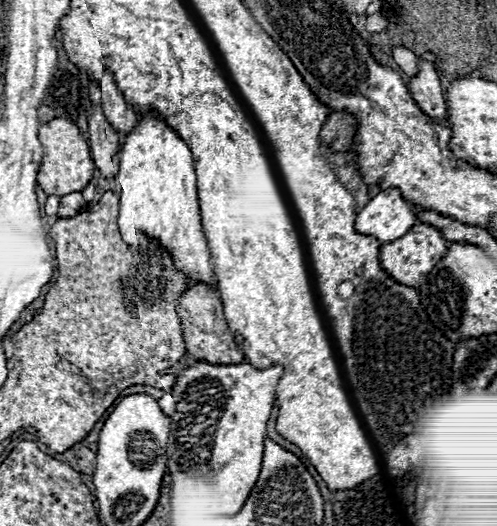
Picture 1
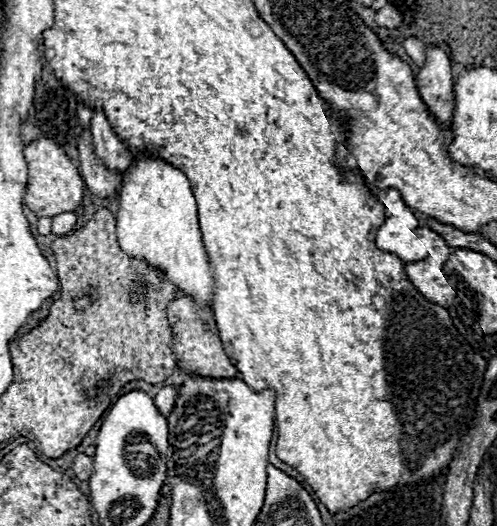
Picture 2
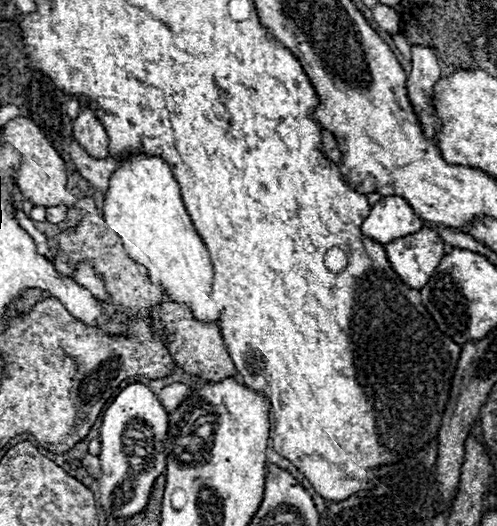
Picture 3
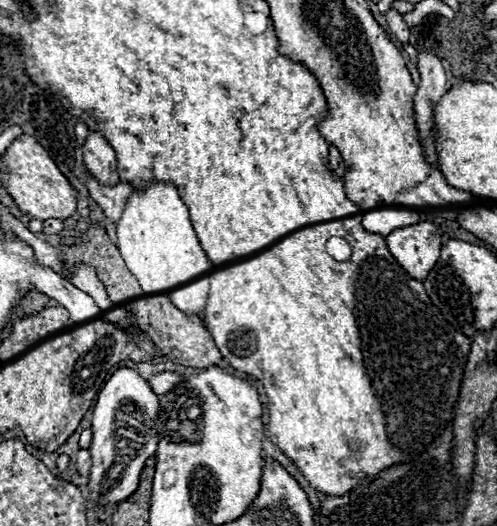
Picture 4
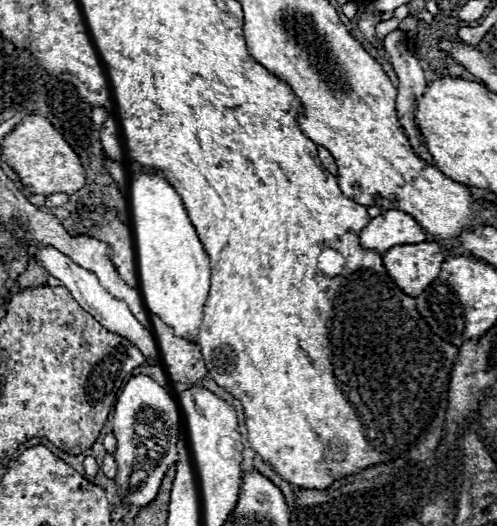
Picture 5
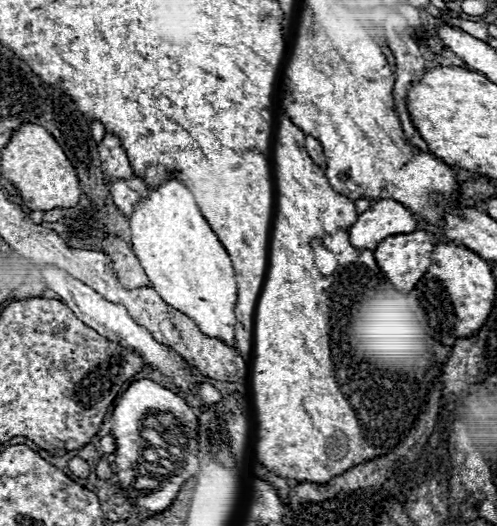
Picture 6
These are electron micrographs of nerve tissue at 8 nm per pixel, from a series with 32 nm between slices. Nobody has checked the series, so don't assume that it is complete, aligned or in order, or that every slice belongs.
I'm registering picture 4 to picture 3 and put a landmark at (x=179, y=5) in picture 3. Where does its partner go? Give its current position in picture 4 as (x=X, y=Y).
(x=190, y=17)

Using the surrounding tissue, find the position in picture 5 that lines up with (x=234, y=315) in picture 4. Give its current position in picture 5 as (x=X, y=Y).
(x=220, y=333)

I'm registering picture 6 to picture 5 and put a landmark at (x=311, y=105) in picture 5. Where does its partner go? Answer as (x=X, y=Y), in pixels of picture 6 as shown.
(x=303, y=88)

